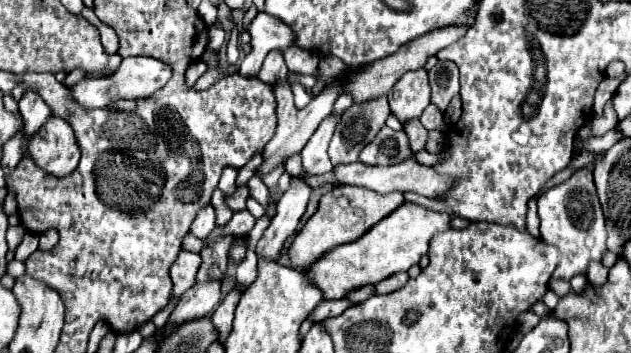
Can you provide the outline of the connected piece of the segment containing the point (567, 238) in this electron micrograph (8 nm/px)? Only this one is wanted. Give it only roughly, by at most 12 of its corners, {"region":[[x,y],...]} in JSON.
{"region":[[590,170],[538,198],[552,280],[586,274],[606,252]]}

